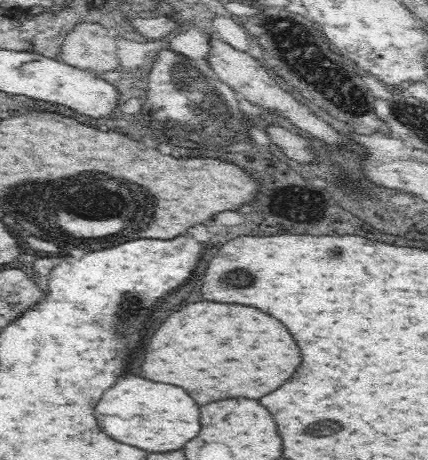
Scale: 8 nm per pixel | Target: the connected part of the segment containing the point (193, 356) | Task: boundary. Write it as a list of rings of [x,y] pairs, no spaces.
[[[189,302],[179,306],[151,330],[151,336],[141,348],[139,372],[153,382],[179,386],[193,398],[193,402],[207,404],[225,398],[257,400],[267,394],[267,390],[275,390],[275,386],[279,386],[279,382],[283,382],[283,378],[295,370],[295,362],[299,362],[299,354],[295,354],[295,342],[291,342],[279,322],[267,318],[267,314],[247,306]]]

